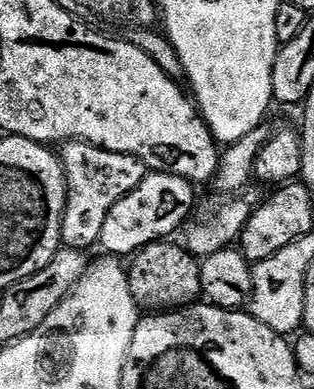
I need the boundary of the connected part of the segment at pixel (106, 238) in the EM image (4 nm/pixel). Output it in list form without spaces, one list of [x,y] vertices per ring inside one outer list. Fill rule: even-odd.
[[[161,172],[147,173],[142,181],[124,200],[112,207],[112,212],[104,219],[104,228],[98,242],[105,253],[110,256],[134,256],[153,242],[169,239],[178,230],[187,225],[190,213],[194,210],[195,183],[175,174]],[[187,217],[187,218],[186,218]]]

